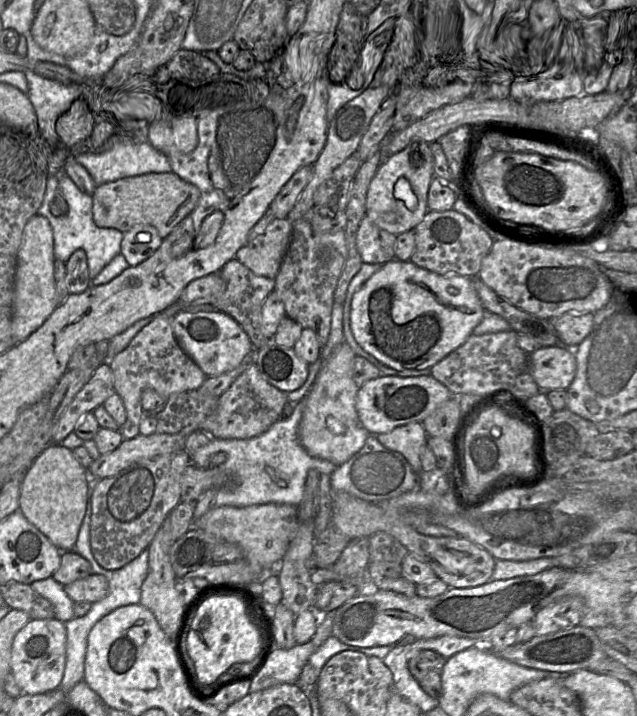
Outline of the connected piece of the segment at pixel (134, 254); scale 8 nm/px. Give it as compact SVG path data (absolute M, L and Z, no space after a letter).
M138 225L124 233L121 254L130 267L149 259L161 246L163 239L151 225Z

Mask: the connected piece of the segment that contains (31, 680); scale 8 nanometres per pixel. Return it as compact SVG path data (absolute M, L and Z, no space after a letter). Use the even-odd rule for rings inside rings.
M53 618L30 620L15 636L11 650L11 670L23 694L43 694L60 687L66 660L65 623Z

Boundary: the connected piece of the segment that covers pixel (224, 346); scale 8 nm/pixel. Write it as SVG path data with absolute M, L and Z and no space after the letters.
M180 312L172 318L172 329L179 346L207 377L237 368L255 350L247 333L223 312Z

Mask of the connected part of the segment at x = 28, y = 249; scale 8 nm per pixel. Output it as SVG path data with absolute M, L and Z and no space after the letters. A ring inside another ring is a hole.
M35 214L26 223L14 279L12 340L20 343L37 330L58 306L54 280L53 230L48 219Z

